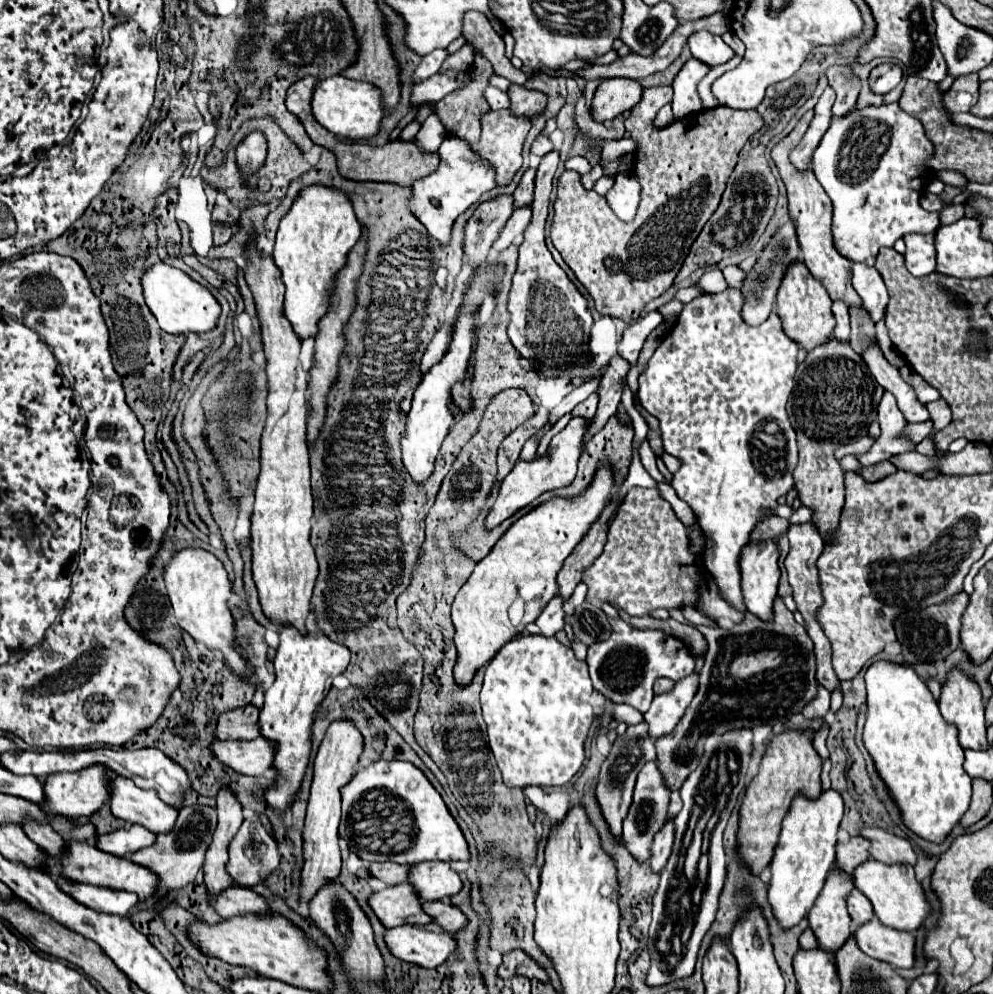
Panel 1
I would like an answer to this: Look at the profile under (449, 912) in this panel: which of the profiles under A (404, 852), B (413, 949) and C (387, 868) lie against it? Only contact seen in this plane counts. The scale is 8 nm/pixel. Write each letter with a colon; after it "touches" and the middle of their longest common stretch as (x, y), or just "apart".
A: apart
B: touches (443, 928)
C: apart

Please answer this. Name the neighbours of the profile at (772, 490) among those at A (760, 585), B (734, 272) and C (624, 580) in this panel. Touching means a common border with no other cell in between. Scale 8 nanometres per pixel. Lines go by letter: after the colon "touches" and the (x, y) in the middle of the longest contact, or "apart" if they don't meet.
A: touches (740, 577)
B: touches (734, 287)
C: touches (719, 586)

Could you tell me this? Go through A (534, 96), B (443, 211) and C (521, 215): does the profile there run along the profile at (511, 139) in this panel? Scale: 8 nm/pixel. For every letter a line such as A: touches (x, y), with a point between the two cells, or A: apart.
A: touches (518, 116)
B: touches (487, 161)
C: apart

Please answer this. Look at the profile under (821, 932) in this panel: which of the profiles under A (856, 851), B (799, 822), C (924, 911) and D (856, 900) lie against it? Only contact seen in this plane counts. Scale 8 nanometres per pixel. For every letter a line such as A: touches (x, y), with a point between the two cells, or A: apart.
A: touches (841, 868)
B: touches (821, 890)
C: touches (853, 880)
D: touches (848, 911)

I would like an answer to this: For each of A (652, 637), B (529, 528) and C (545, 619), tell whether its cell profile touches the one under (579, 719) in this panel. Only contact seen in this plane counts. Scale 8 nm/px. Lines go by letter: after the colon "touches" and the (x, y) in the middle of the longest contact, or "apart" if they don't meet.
A: touches (588, 673)
B: touches (499, 649)
C: touches (546, 636)

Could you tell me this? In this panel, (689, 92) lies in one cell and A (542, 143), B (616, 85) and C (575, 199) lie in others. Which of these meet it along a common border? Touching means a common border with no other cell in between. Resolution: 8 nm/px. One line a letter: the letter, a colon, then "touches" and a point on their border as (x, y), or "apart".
A: apart
B: apart
C: touches (688, 115)

